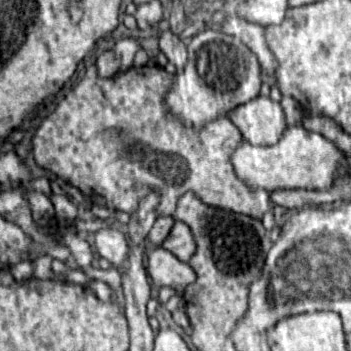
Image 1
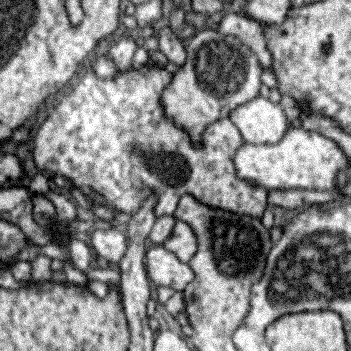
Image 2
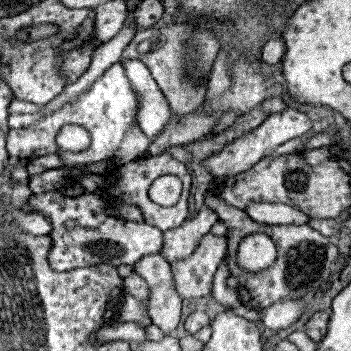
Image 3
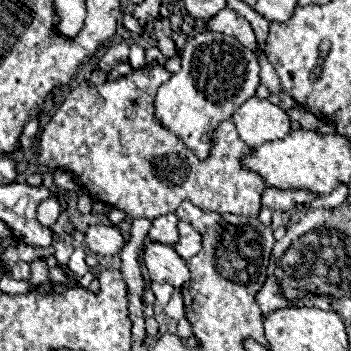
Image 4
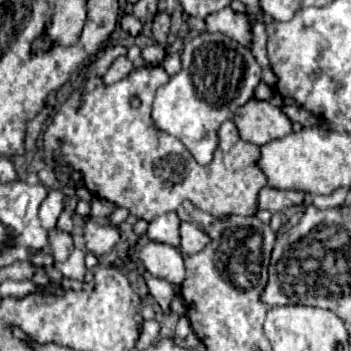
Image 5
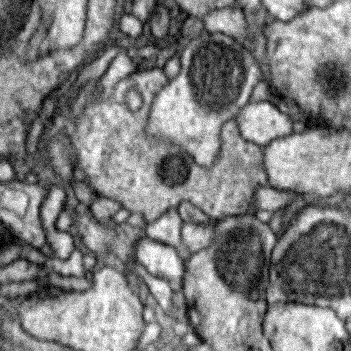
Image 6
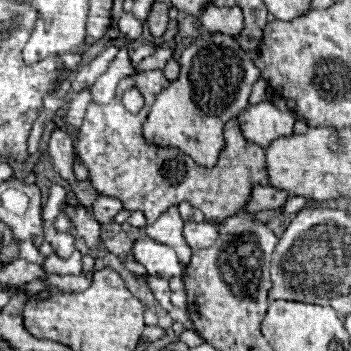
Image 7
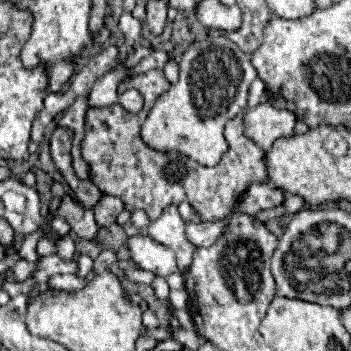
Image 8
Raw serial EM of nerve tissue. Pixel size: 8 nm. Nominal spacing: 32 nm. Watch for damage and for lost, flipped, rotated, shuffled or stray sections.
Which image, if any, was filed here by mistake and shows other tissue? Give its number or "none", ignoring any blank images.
3

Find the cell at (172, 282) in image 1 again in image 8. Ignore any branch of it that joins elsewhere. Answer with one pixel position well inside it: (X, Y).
(151, 256)

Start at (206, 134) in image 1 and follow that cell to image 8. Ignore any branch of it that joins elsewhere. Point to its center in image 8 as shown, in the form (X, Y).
(121, 166)

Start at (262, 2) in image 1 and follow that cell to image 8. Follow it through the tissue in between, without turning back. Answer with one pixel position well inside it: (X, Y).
(290, 0)

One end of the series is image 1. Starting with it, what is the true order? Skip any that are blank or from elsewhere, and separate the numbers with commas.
1, 2, 4, 5, 6, 7, 8

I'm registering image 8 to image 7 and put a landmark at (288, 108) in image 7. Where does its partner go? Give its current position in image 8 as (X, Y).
(288, 108)

